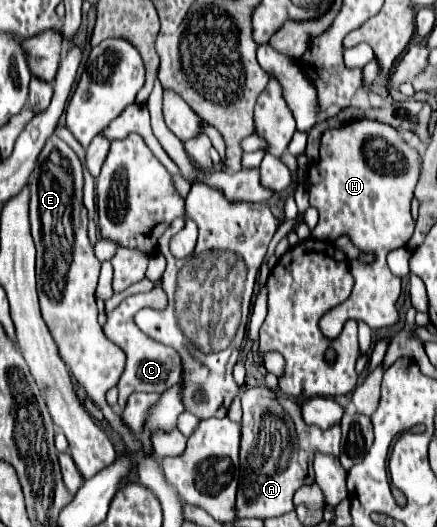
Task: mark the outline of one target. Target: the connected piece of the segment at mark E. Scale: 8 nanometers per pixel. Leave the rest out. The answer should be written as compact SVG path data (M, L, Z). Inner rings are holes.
M56 134L46 142L38 156L34 174L30 176L30 224L36 244L36 272L38 272L38 296L42 318L54 336L64 364L72 376L86 390L92 402L102 410L110 426L124 438L128 450L138 448L138 438L122 424L120 414L106 404L104 396L114 388L124 372L124 352L110 342L102 326L98 324L98 310L94 302L94 290L98 282L100 262L92 252L86 230L86 208L82 204L82 164L76 152L62 142Z

